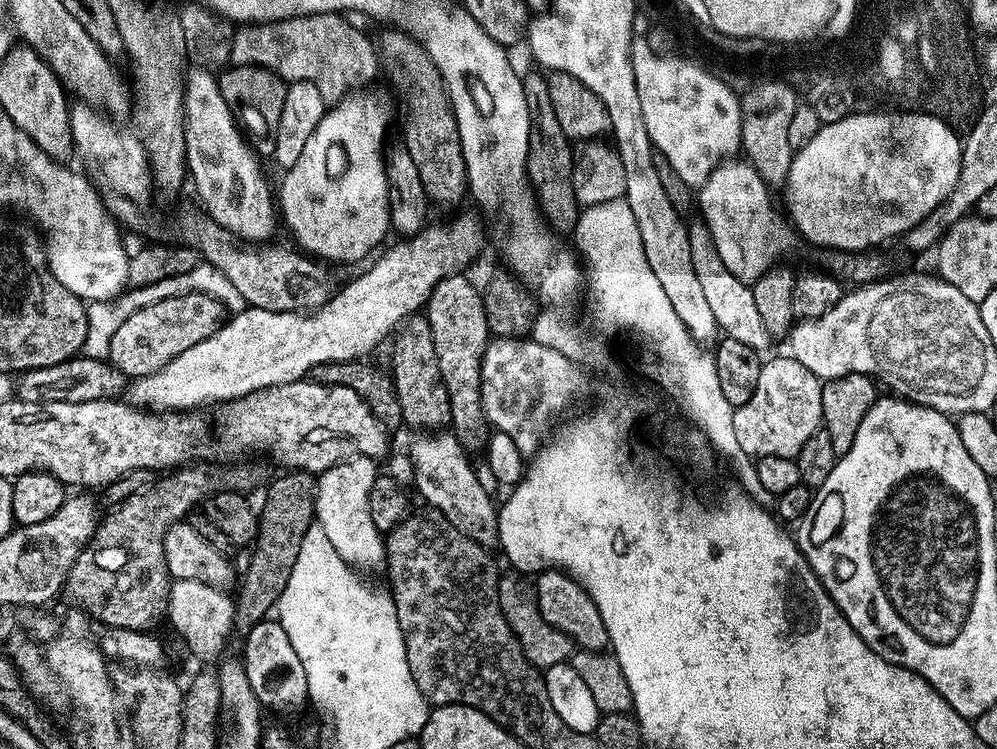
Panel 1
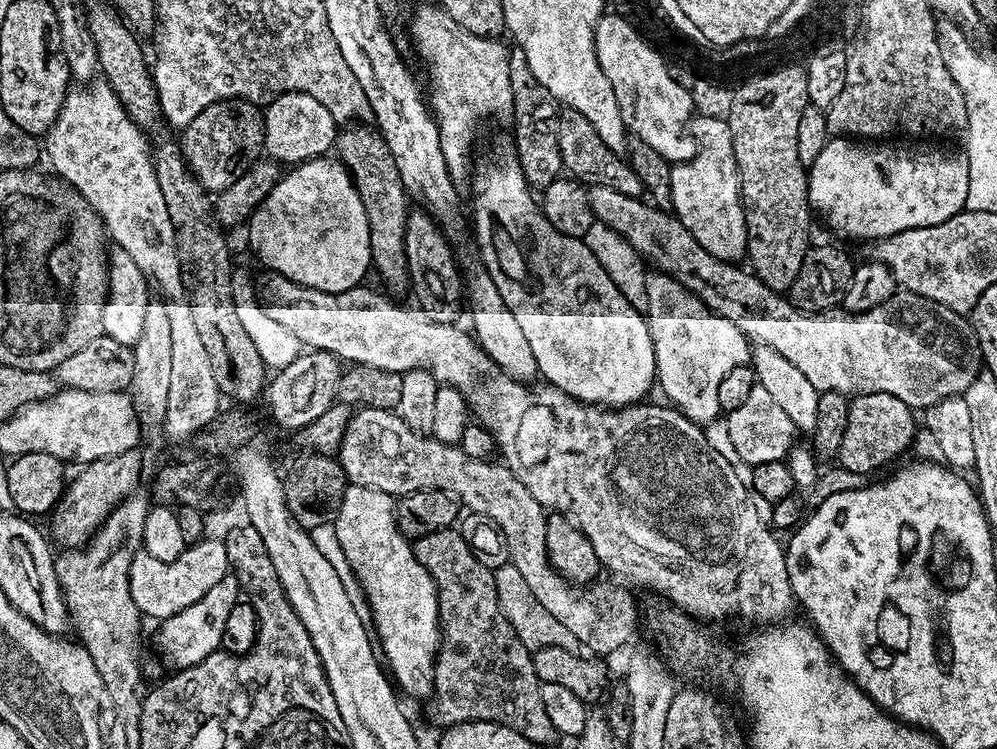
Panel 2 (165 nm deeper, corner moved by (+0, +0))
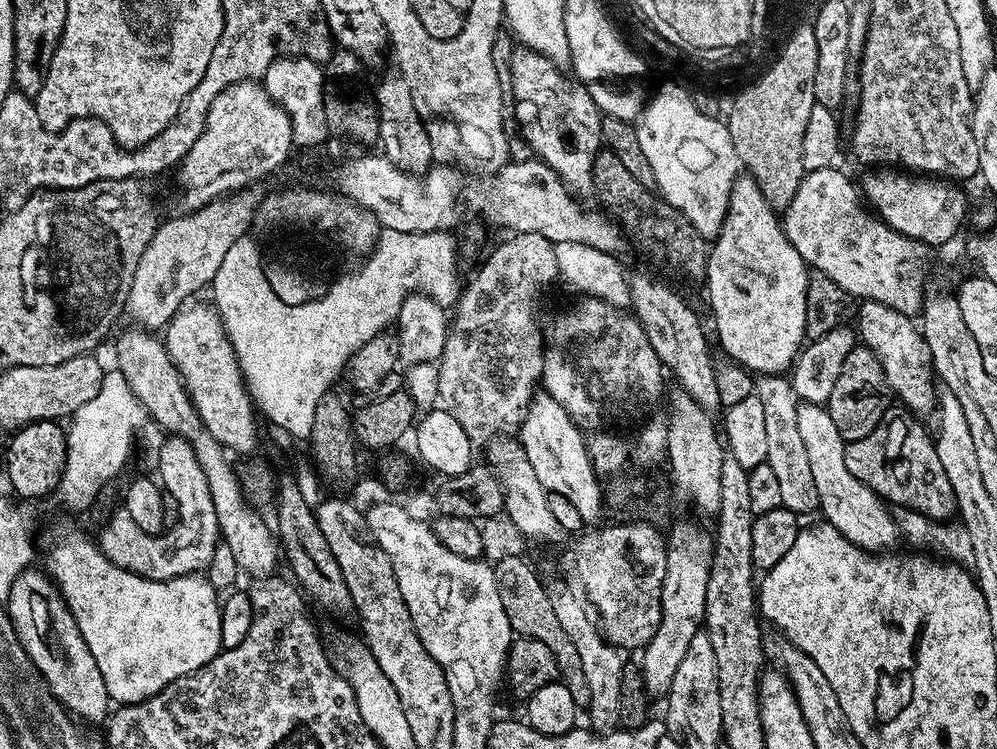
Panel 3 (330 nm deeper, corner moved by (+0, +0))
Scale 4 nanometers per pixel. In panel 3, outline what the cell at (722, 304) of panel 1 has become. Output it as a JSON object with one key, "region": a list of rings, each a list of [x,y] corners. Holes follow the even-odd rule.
{"region":[[[801,403],[797,410],[799,436],[806,446],[807,460],[810,462],[811,476],[814,477],[815,489],[818,492],[819,511],[824,512],[823,519],[827,523],[833,524],[838,530],[838,534],[845,536],[851,544],[863,548],[869,554],[884,554],[892,548],[898,541],[898,529],[895,515],[890,511],[889,505],[881,500],[880,495],[870,486],[858,482],[854,474],[850,474],[850,469],[846,466],[846,454],[844,453],[845,441],[838,429],[834,426],[834,420],[824,406],[819,404]]]}

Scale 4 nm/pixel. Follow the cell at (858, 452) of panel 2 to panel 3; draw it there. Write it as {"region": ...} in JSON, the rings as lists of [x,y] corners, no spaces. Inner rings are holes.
{"region":[[[890,407],[870,434],[845,443],[846,466],[858,482],[870,486],[889,505],[913,508],[929,520],[947,521],[957,515],[954,490],[950,490],[942,462],[938,462],[935,439],[916,420],[903,407]]]}

